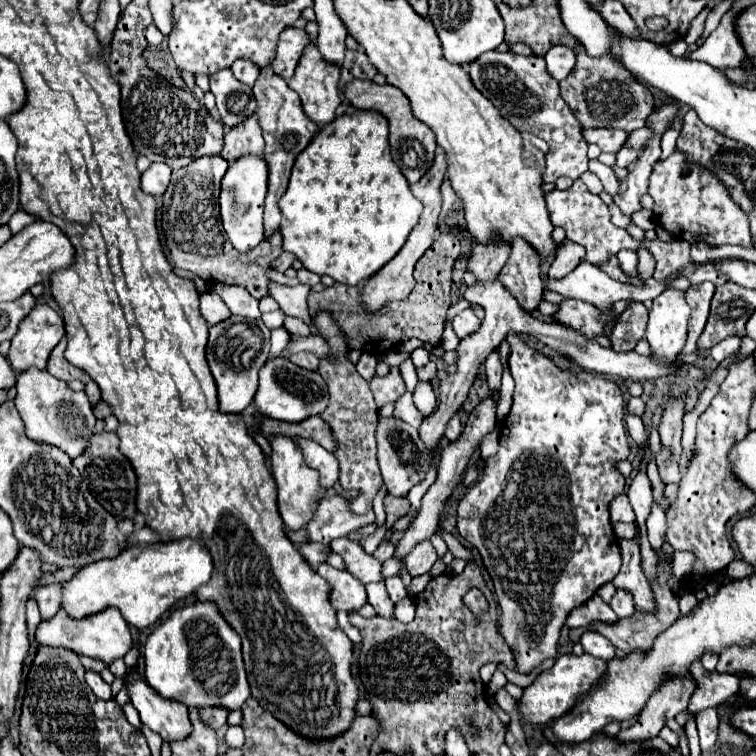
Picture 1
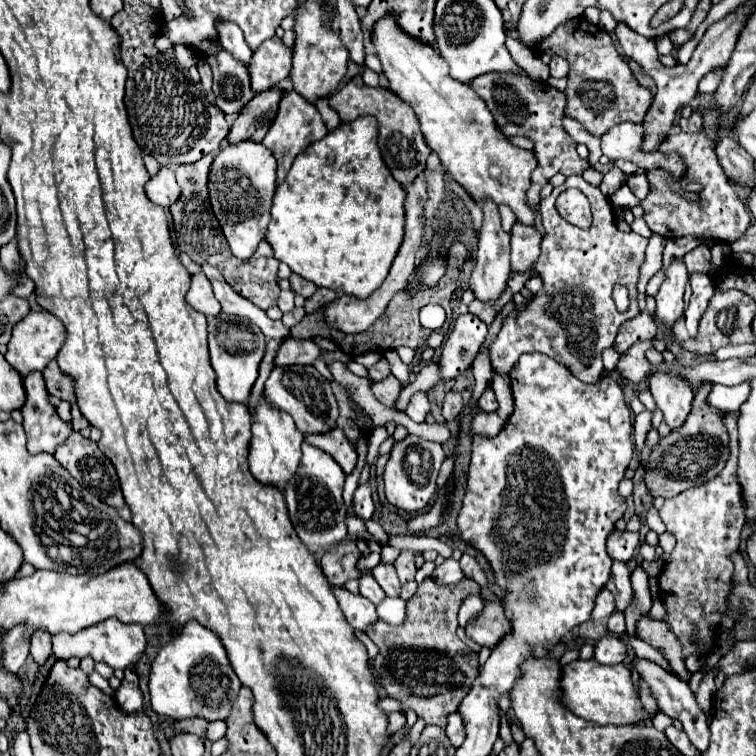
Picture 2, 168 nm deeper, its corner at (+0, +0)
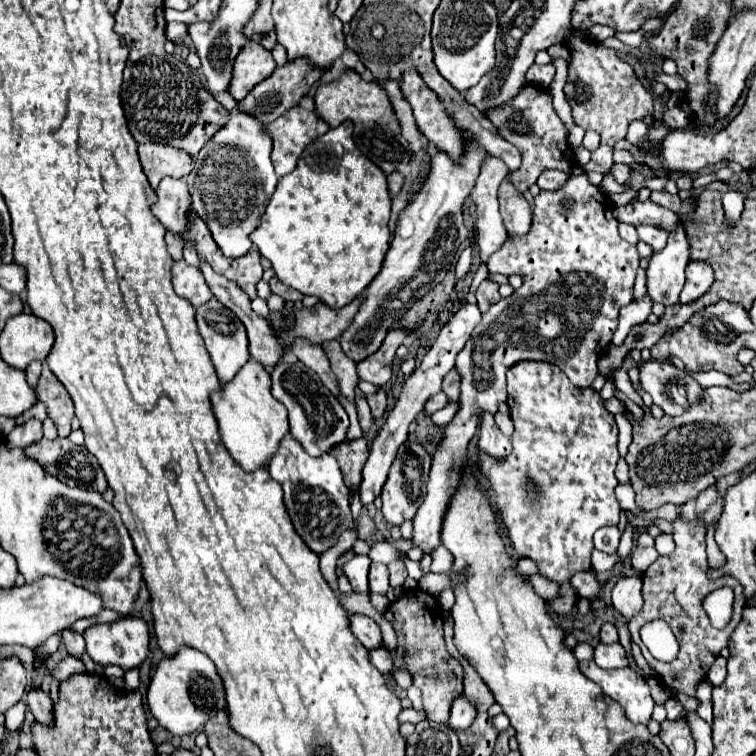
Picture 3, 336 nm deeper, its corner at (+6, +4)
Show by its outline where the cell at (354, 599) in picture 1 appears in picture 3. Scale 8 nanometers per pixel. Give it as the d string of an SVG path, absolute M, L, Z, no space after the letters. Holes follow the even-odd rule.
M351 614L349 616L349 628L353 636L365 646L365 648L379 648L381 644L381 630L379 624L365 616L365 614Z

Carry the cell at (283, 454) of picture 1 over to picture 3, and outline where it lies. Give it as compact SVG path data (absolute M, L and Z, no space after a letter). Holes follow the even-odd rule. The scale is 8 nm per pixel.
M249 360L249 364L245 364L245 368L241 368L241 372L237 372L237 376L229 384L225 384L221 392L215 392L211 396L221 440L225 442L233 460L239 462L245 472L265 468L269 460L277 454L281 440L289 434L285 406L281 406L279 400L273 400L269 384L269 372L255 360Z

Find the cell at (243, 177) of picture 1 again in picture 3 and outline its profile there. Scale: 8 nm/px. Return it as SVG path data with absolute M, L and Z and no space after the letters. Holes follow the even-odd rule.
M233 110L229 124L225 124L225 128L221 128L221 132L217 132L217 136L213 136L213 140L209 140L209 144L201 148L201 152L195 158L195 166L191 174L185 178L189 184L193 210L197 210L197 214L207 222L213 240L219 244L221 252L229 258L245 256L251 250L253 242L249 240L249 234L259 226L265 206L271 194L275 192L277 174L273 170L269 156L271 156L271 140L269 134L265 132L265 126L245 112Z

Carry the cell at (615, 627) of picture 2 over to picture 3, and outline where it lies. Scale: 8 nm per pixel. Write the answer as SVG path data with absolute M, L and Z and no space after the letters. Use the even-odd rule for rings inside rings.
M605 622L603 626L601 626L601 630L599 630L599 638L601 638L601 642L619 642L619 636L617 636L617 628L615 628L615 624L613 622Z

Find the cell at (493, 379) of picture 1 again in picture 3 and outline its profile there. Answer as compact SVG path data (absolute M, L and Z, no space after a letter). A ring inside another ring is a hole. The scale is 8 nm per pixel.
M483 412L481 414L481 424L479 424L479 448L489 452L493 458L505 458L505 454L511 452L509 438L497 428L493 414Z

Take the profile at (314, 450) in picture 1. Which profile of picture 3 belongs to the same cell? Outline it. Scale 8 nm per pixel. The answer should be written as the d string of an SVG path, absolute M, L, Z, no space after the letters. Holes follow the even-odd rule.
M289 434L285 436L277 456L273 456L273 460L269 462L269 472L283 486L285 506L295 526L295 532L315 554L329 550L337 542L339 534L349 524L353 524L349 512L349 490L343 482L339 464L331 454L321 454L313 458Z

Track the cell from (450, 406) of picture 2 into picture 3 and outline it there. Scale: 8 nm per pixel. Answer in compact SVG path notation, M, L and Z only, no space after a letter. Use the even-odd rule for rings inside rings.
M457 370L449 372L449 376L445 376L443 392L449 398L449 402L457 402L459 400L459 376L457 376Z

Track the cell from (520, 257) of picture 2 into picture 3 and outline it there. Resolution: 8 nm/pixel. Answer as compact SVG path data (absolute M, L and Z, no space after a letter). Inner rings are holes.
M503 180L499 188L499 206L509 236L525 236L531 228L531 208L523 196L513 192L507 180Z

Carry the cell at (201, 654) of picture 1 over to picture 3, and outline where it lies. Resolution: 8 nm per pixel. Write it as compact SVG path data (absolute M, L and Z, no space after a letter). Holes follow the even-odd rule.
M183 646L175 656L165 656L151 676L147 704L157 722L175 736L203 730L203 724L225 708L225 688L215 664L203 652Z

